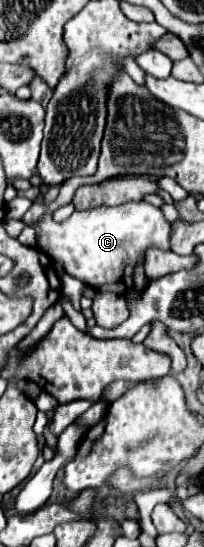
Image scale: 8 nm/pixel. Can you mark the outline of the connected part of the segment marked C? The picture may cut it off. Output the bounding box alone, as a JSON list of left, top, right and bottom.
[36,202,172,294]

